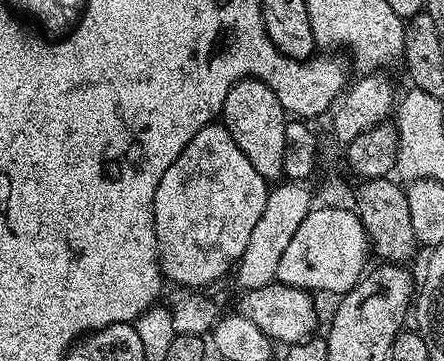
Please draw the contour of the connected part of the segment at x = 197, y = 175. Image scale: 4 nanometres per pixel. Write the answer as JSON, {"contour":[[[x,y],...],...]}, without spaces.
{"contour":[[[221,123],[205,125],[184,147],[184,151],[164,171],[154,196],[154,230],[158,240],[158,264],[162,276],[167,282],[175,281],[178,285],[186,285],[187,290],[198,291],[202,285],[210,285],[218,281],[226,272],[237,266],[244,255],[244,247],[248,247],[248,238],[264,215],[268,182],[265,177],[248,163],[248,155],[236,147],[236,139],[228,135]]]}

